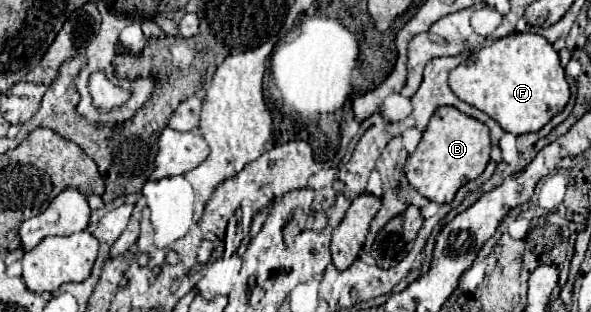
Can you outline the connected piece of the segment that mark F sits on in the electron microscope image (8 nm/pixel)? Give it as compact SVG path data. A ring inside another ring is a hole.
M532 32L504 36L474 52L468 62L450 72L450 88L460 100L480 108L516 136L538 132L570 100L570 86L558 52L544 36Z

